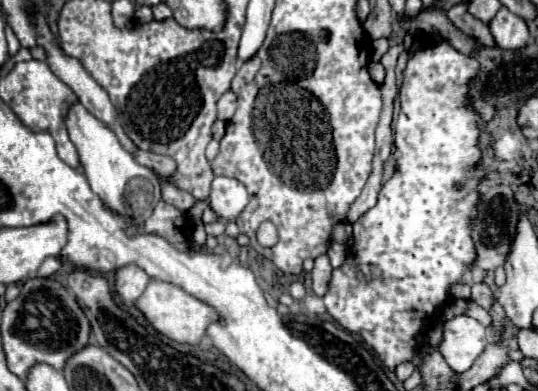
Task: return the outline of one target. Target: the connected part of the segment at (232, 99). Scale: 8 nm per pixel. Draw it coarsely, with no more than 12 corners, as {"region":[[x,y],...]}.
{"region":[[228,90],[218,100],[218,118],[228,122],[236,110],[236,96]]}

